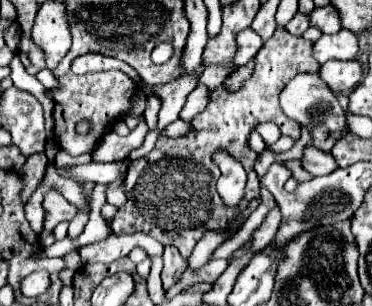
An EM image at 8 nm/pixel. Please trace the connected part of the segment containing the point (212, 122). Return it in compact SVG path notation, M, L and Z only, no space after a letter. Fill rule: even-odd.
M281 26L275 30L275 36L259 50L255 58L257 62L251 78L245 80L237 92L229 92L225 86L213 90L211 104L203 114L191 120L191 132L187 136L161 136L157 146L145 158L131 160L125 176L127 202L119 208L111 222L113 234L149 234L163 246L175 246L187 260L197 240L201 240L201 236L205 234L205 228L225 228L229 220L239 218L247 204L257 198L259 182L252 169L258 153L253 153L247 144L249 134L261 122L275 122L283 134L299 140L301 126L283 114L279 106L279 94L293 76L297 76L299 72L317 72L319 64L311 56L311 44L303 38L287 34ZM215 148L225 148L247 170L245 196L235 208L225 206L221 202L221 196L217 194L215 182L221 172L211 160Z

